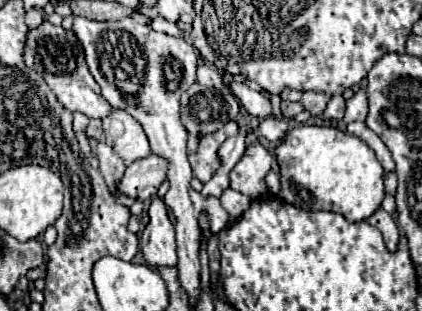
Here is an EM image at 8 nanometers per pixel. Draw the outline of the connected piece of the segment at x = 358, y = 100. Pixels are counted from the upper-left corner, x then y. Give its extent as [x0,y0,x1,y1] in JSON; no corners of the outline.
[344,90,368,124]

